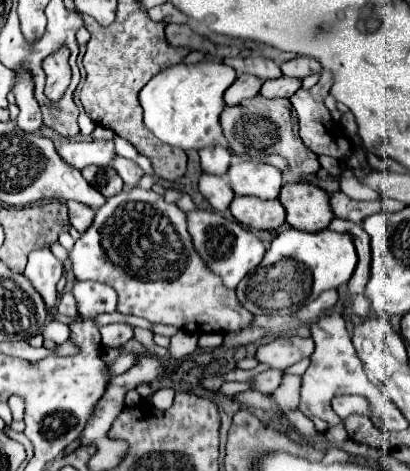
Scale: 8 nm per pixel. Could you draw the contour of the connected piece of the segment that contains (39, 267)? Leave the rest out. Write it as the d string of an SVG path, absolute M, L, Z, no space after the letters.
M45 247L45 249L37 249L29 253L29 263L25 267L25 277L29 281L33 281L33 287L41 293L47 309L53 315L55 321L59 321L70 325L79 321L80 317L68 318L59 314L55 309L55 301L57 301L57 281L63 275L63 263Z

